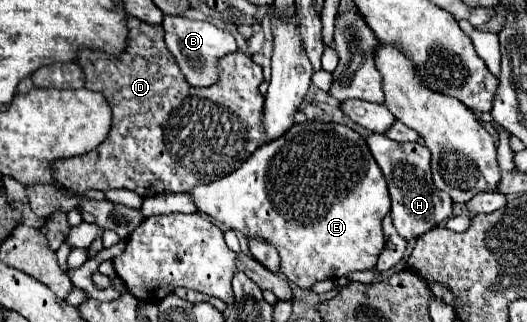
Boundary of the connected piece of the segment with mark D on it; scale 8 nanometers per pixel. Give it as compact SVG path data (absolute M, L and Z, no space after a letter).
M130 17L128 19L128 47L122 55L114 57L114 55L108 55L104 51L86 51L82 49L78 53L78 65L82 67L84 71L84 79L86 79L86 87L90 91L98 91L106 97L106 101L110 103L112 107L112 113L114 113L114 119L112 119L112 131L108 135L108 139L96 147L94 151L82 155L82 157L72 157L72 159L62 159L62 161L56 161L54 163L54 177L58 183L62 183L66 189L74 191L74 193L84 193L84 191L90 191L90 189L98 189L98 191L110 191L110 189L130 189L134 193L138 193L142 199L146 197L152 197L152 195L168 195L168 193L188 193L192 187L196 185L202 185L202 183L212 183L212 181L218 181L218 177L226 177L230 175L234 169L238 169L260 145L262 145L262 107L264 107L264 97L260 95L258 87L260 83L264 81L262 79L262 69L244 53L236 51L236 53L230 53L226 55L224 59L220 59L220 81L212 87L206 87L206 89L198 89L198 87L190 87L182 75L182 71L178 69L172 53L166 49L164 45L164 31L162 31L162 25L150 25L150 23L144 23L140 19L134 19Z

